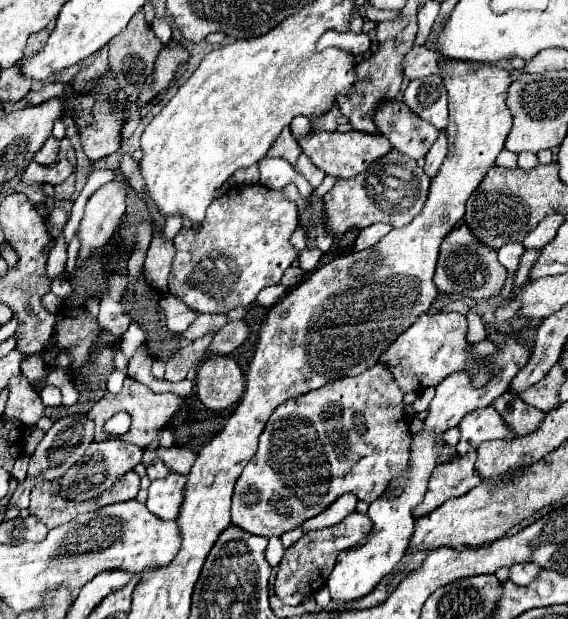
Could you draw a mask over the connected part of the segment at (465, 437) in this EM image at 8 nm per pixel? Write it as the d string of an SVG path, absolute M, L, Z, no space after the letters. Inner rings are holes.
M493 406L479 408L477 412L465 416L465 420L461 420L459 424L459 430L461 430L461 440L457 444L457 452L461 456L465 456L473 448L479 448L481 442L509 440L517 436Z

